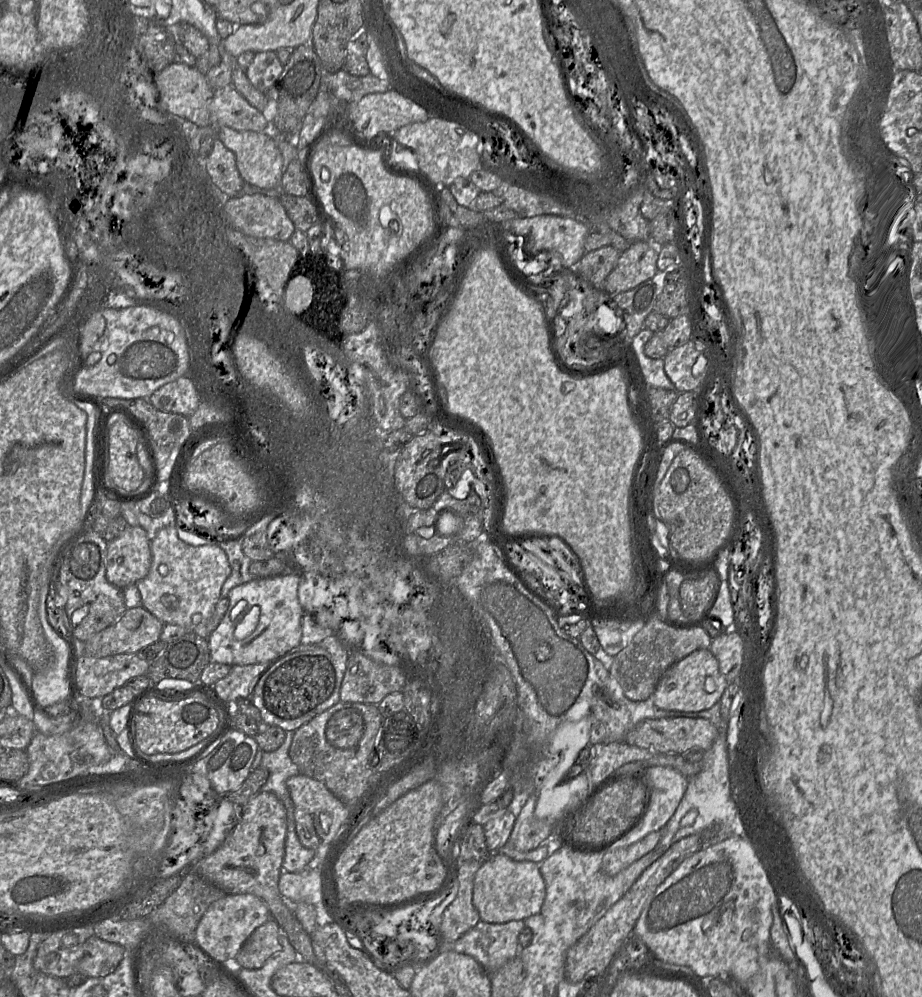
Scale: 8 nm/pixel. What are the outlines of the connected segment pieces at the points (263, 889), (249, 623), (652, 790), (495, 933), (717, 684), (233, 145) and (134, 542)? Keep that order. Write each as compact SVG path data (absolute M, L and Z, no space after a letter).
M260 791L242 808L240 819L221 846L197 861L192 870L226 894L252 894L261 899L271 918L278 923L295 948L296 963L318 965L310 935L295 917L297 903L283 897L279 892L286 833L286 809L283 803L274 793Z
M300 572L255 578L229 592L228 609L207 639L211 662L231 667L274 662L301 644L304 611L297 594Z
M648 766L641 770L620 771L607 781L615 783L625 779L634 779L642 784L648 796L649 808L640 825L619 840L612 849L627 847L638 842L649 833L663 829L676 811L689 782L689 779L680 772L663 766Z
M480 920L456 941L441 939L438 953L455 951L466 954L489 973L495 972L506 962L520 955L518 936L524 927L524 920L506 923L488 923Z
M710 649L693 651L671 665L658 681L653 702L662 710L680 712L699 712L711 708L720 701L728 686L727 680L719 670L719 663Z
M217 127L217 137L235 155L236 166L246 184L264 190L278 189L283 175L283 157L278 149L276 136L270 131L237 131Z
M127 524L115 539L107 542L107 581L124 589L144 578L151 566L151 539L144 528Z

